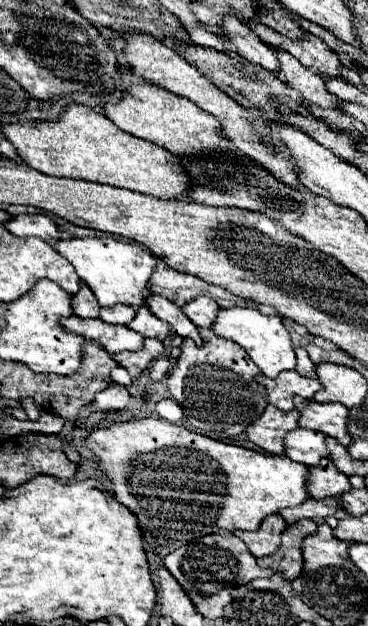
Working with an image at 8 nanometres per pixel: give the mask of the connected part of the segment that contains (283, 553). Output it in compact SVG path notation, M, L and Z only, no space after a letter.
M299 520L293 526L289 526L283 532L283 542L281 548L265 558L259 558L257 562L263 568L271 568L275 572L281 572L287 580L299 578L301 570L303 570L303 554L301 554L301 542L307 534L315 534L317 532L317 524L313 520Z

